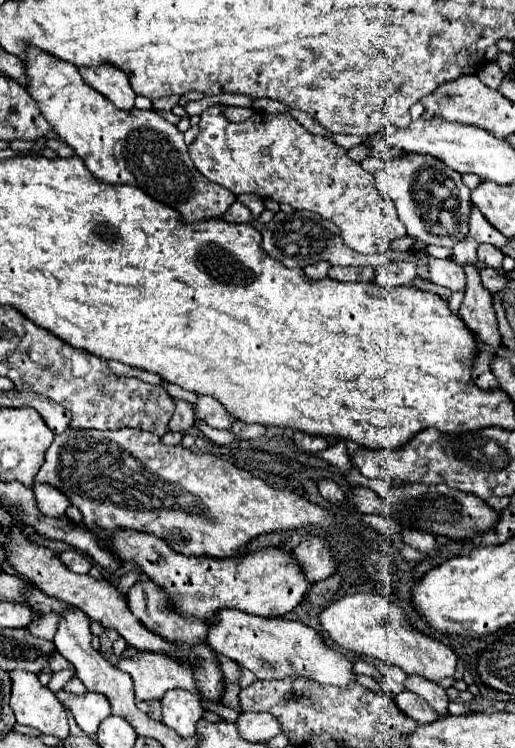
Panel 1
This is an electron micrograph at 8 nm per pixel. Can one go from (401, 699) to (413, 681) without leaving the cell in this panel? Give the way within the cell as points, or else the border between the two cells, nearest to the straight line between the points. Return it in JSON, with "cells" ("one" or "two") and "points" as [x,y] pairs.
{"cells":"two","points":[[406,690],[415,692],[426,700],[439,714],[439,717]]}

